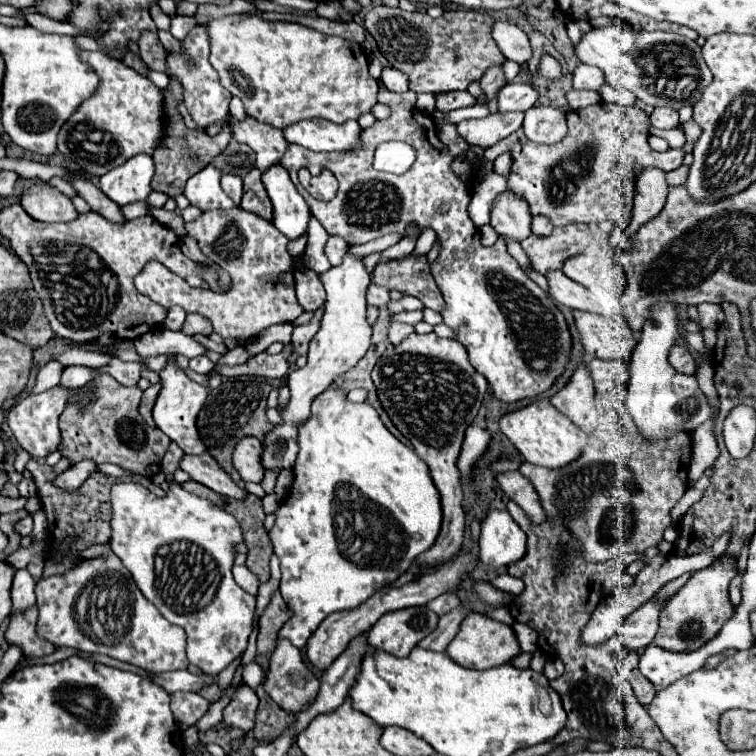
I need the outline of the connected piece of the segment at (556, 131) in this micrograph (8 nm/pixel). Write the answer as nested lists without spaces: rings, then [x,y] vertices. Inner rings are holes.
[[[534,105],[532,109],[526,111],[524,133],[534,143],[544,143],[544,145],[560,143],[568,133],[566,117],[556,107]]]

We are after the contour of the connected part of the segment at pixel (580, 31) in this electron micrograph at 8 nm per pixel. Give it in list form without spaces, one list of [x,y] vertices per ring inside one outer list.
[[[568,21],[568,37],[574,45],[578,45],[578,41],[582,39],[582,35],[588,31],[588,23],[586,21]]]

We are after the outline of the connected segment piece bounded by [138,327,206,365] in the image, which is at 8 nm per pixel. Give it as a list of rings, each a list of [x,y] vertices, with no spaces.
[[[158,327],[142,337],[138,337],[138,355],[140,355],[140,365],[144,365],[144,361],[148,357],[156,357],[156,355],[166,355],[166,353],[178,353],[184,357],[198,357],[202,353],[206,353],[206,347],[202,347],[200,343],[196,343],[190,335],[184,333],[176,333],[164,327]]]

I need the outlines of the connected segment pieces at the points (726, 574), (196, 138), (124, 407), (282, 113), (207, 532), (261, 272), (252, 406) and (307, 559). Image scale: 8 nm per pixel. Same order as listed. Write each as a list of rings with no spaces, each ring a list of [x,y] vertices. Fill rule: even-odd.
[[[714,563],[706,569],[696,571],[686,585],[682,585],[672,597],[666,599],[660,611],[660,627],[654,637],[654,643],[668,651],[694,651],[710,641],[724,625],[726,619],[734,613],[734,605],[728,599],[730,579],[736,575],[734,563]]]
[[[170,77],[170,85],[168,85],[168,89],[162,89],[162,97],[164,97],[164,105],[162,105],[164,137],[162,137],[162,143],[154,149],[154,155],[152,155],[154,167],[156,167],[156,173],[152,177],[152,189],[174,197],[174,195],[180,195],[184,191],[184,185],[192,175],[196,175],[206,165],[210,165],[212,159],[230,143],[230,131],[224,131],[224,139],[214,139],[208,133],[204,133],[202,129],[186,127],[184,117],[178,111],[180,103],[184,101],[182,83],[178,79]]]
[[[98,373],[90,381],[92,399],[84,403],[86,395],[80,395],[80,389],[70,389],[70,405],[60,415],[60,431],[62,445],[60,451],[66,455],[72,465],[82,459],[94,459],[100,463],[114,463],[124,469],[130,469],[144,477],[154,477],[160,473],[162,455],[170,443],[168,435],[164,435],[158,427],[148,427],[138,413],[138,403],[142,391],[138,387],[124,387],[108,373]]]
[[[226,15],[212,19],[206,25],[210,39],[210,63],[220,75],[220,83],[232,95],[240,97],[246,113],[258,121],[272,123],[282,129],[290,123],[324,117],[334,123],[358,119],[378,103],[378,81],[368,75],[368,59],[360,45],[342,37],[324,35],[302,23],[292,21],[264,21],[256,15]]]
[[[116,483],[112,487],[112,551],[120,557],[142,595],[162,613],[162,617],[186,631],[188,661],[208,675],[218,675],[242,655],[252,633],[256,597],[238,587],[230,573],[236,541],[242,541],[238,521],[208,499],[190,495],[178,483],[172,483],[164,497],[152,495],[138,483]],[[228,637],[232,637],[232,641],[224,643]]]
[[[242,207],[204,211],[196,221],[186,223],[186,231],[198,241],[200,251],[220,265],[232,279],[230,291],[216,293],[190,287],[182,277],[166,271],[158,261],[148,261],[136,275],[136,289],[150,297],[164,309],[178,305],[186,313],[198,313],[210,319],[214,333],[222,339],[236,339],[240,343],[258,335],[270,325],[292,323],[302,315],[302,307],[294,293],[294,263],[296,257],[286,249],[286,235],[282,235],[272,221],[244,211]]]
[[[224,377],[222,385],[208,393],[208,399],[196,419],[200,439],[204,441],[208,453],[218,461],[218,465],[232,477],[238,487],[244,487],[244,481],[240,479],[238,471],[234,471],[230,455],[234,443],[242,439],[242,435],[254,435],[262,441],[262,435],[270,431],[272,423],[266,419],[266,397],[270,389],[272,385],[264,377]]]
[[[326,389],[314,403],[312,403],[312,415],[306,419],[306,423],[302,423],[302,427],[298,429],[298,459],[294,463],[294,479],[292,479],[292,487],[290,487],[290,495],[282,501],[282,507],[278,509],[278,517],[274,527],[270,529],[270,539],[274,541],[274,553],[280,559],[280,571],[282,571],[282,579],[280,579],[280,593],[286,601],[286,605],[292,609],[294,617],[288,619],[284,623],[284,627],[278,631],[278,639],[288,639],[292,645],[296,647],[304,647],[309,637],[318,628],[318,625],[334,611],[346,611],[346,609],[354,609],[358,605],[362,605],[368,597],[374,595],[374,591],[380,591],[382,587],[394,583],[402,573],[406,573],[406,567],[410,567],[410,559],[416,559],[422,551],[426,551],[426,547],[430,547],[430,543],[434,543],[434,539],[438,537],[440,531],[440,521],[442,521],[442,511],[440,511],[440,499],[438,499],[438,491],[430,479],[428,467],[426,463],[422,463],[422,459],[418,459],[418,455],[406,447],[404,443],[400,443],[382,423],[378,411],[368,405],[368,403],[352,403],[346,397],[344,389]]]

